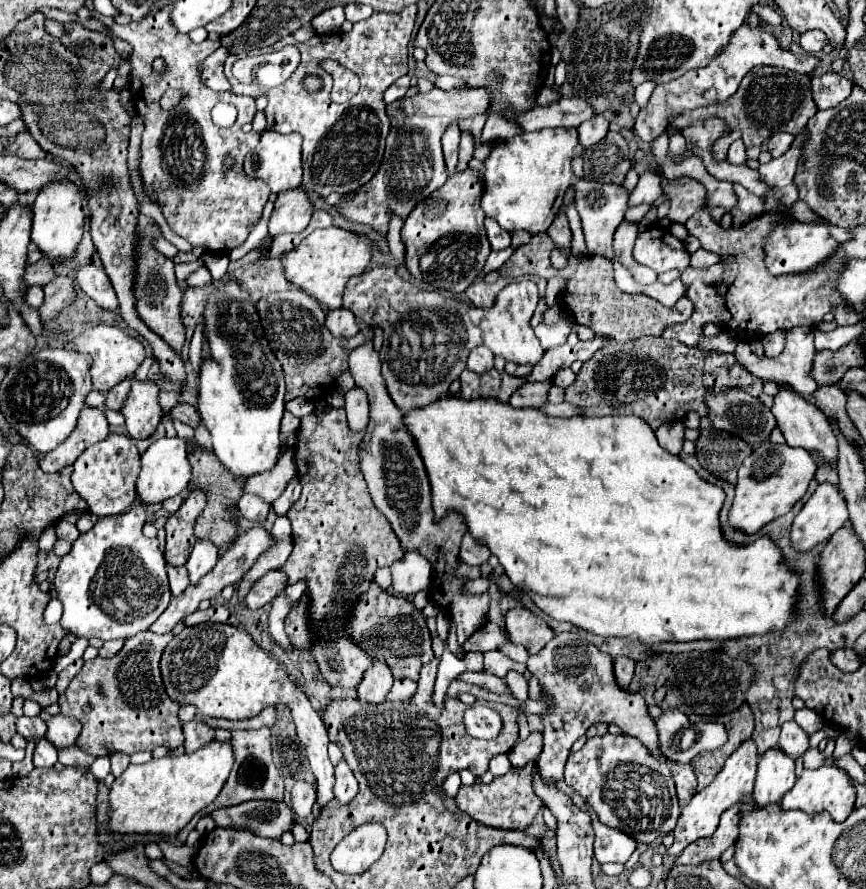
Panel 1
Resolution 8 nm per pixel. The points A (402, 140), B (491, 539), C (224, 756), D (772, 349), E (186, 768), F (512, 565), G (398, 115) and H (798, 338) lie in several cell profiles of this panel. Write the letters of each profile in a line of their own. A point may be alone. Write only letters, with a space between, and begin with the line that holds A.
A G
B F
C E
D
H

